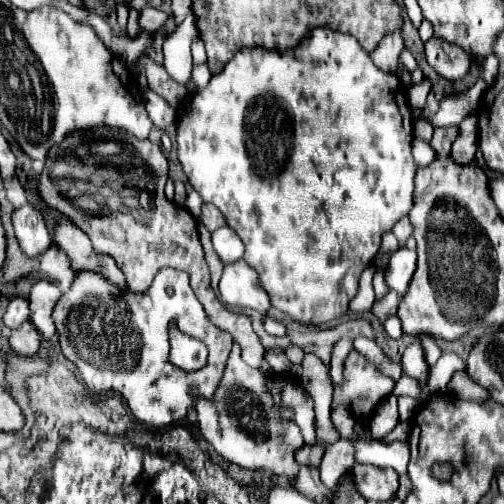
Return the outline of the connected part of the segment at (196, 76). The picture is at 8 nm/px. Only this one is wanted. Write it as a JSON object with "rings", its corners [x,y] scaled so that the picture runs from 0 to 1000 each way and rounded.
{"rings":[[[409,127],[385,131],[385,139],[381,139],[381,159],[393,167],[393,175],[405,175],[417,155],[421,155],[421,147],[417,147],[417,139],[413,139]]]}

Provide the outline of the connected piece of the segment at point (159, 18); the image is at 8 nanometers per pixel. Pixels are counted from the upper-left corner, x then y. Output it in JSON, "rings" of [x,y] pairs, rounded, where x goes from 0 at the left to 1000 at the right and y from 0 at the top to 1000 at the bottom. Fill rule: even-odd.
{"rings":[[[290,12],[278,20],[278,56],[290,56],[298,63],[310,63],[325,52],[333,32],[321,20],[310,20],[302,12]]]}

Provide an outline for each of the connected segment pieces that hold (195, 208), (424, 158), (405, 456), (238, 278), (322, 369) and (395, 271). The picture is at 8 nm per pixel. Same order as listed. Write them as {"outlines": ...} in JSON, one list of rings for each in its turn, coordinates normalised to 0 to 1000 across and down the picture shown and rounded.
{"outlines":[[[[373,373],[373,393],[369,393],[369,413],[393,433],[393,421],[397,421],[397,413],[401,413],[401,397],[397,397],[397,389],[393,389],[393,381],[389,377],[381,377],[381,373]]],[[[821,274],[817,306],[821,306],[821,317],[829,329],[845,329],[865,313],[865,302],[857,302],[857,286],[837,274]]],[[[706,873],[706,917],[754,925],[754,929],[774,925],[790,940],[802,940],[813,917],[813,885],[806,877],[758,881],[748,873],[734,877]]],[[[484,516],[452,520],[444,528],[444,544],[437,556],[437,587],[448,603],[500,611],[516,623],[536,615],[536,595],[524,571],[516,571],[516,556]]],[[[607,702],[599,714],[599,766],[623,794],[627,833],[627,859],[631,869],[643,873],[641,881],[659,881],[675,867],[655,831],[655,802],[659,802],[659,754],[651,730],[635,718],[631,706]]],[[[794,492],[778,504],[770,532],[766,532],[766,563],[786,575],[794,587],[806,583],[813,552],[825,536],[825,496],[813,492]]]]}

